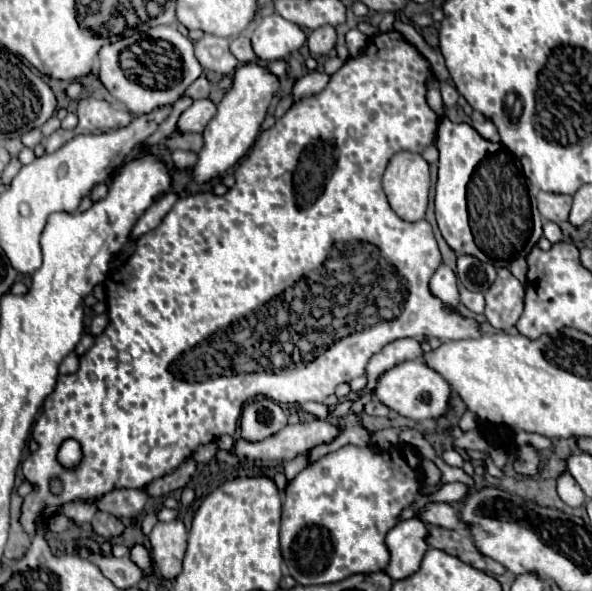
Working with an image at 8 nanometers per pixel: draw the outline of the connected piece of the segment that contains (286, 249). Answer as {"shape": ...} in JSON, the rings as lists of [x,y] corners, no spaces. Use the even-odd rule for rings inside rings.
{"shape":[[[379,33],[379,35],[375,35],[375,37],[369,37],[369,41],[367,41],[367,47],[365,47],[365,51],[361,53],[361,55],[357,55],[357,57],[353,57],[353,59],[349,59],[349,63],[345,63],[333,77],[331,77],[331,81],[329,81],[329,85],[319,93],[319,95],[313,95],[313,97],[303,97],[301,101],[297,101],[283,117],[279,117],[277,121],[275,121],[275,125],[271,127],[271,129],[265,129],[265,131],[261,131],[261,135],[259,135],[259,139],[255,141],[255,145],[253,145],[253,149],[251,149],[251,155],[247,155],[239,165],[237,165],[237,169],[235,169],[235,179],[237,179],[237,183],[235,183],[235,187],[231,187],[229,191],[227,191],[227,195],[223,195],[223,197],[219,197],[219,195],[213,195],[213,193],[197,193],[197,195],[191,195],[191,197],[183,197],[183,199],[179,199],[175,205],[173,205],[173,209],[163,217],[163,221],[161,221],[161,225],[159,227],[155,227],[153,231],[149,231],[149,233],[145,233],[139,241],[137,241],[137,249],[135,249],[135,253],[133,253],[133,257],[129,257],[129,261],[123,265],[123,267],[119,267],[117,271],[113,271],[113,273],[109,273],[109,277],[105,279],[105,291],[107,291],[107,305],[109,305],[109,325],[107,325],[107,329],[99,335],[99,337],[95,337],[95,345],[81,357],[81,367],[79,367],[79,371],[77,373],[73,373],[73,375],[59,375],[59,379],[57,379],[57,387],[55,387],[55,391],[45,399],[45,403],[43,403],[43,411],[41,411],[41,415],[37,417],[37,421],[35,421],[35,425],[33,425],[33,439],[35,439],[35,443],[39,445],[37,447],[37,451],[35,453],[31,453],[25,461],[23,461],[23,465],[21,465],[21,469],[23,469],[23,475],[25,475],[25,479],[35,487],[25,499],[23,499],[23,505],[21,505],[21,527],[25,529],[25,533],[29,533],[29,535],[33,535],[35,531],[37,531],[37,523],[39,523],[39,519],[41,519],[41,523],[47,523],[55,513],[59,513],[59,509],[65,505],[65,503],[71,503],[71,501],[97,501],[99,497],[103,497],[105,493],[109,493],[109,491],[113,491],[113,489],[143,489],[143,487],[147,487],[151,481],[155,481],[155,479],[159,479],[159,477],[165,477],[165,475],[171,475],[199,445],[205,445],[205,443],[211,443],[211,441],[215,441],[215,439],[219,439],[221,435],[235,435],[235,431],[237,431],[237,425],[239,425],[239,417],[241,417],[241,409],[243,409],[243,405],[245,405],[245,401],[249,401],[249,399],[255,399],[255,397],[267,397],[267,399],[273,399],[275,403],[305,403],[305,401],[325,401],[325,397],[329,397],[329,395],[333,395],[333,391],[335,391],[335,387],[337,385],[341,385],[341,383],[351,383],[355,377],[361,377],[361,375],[365,375],[365,367],[367,367],[367,363],[369,363],[369,359],[375,355],[375,353],[379,353],[381,351],[381,347],[383,345],[387,345],[387,343],[391,343],[391,341],[397,341],[397,339],[403,339],[403,337],[415,337],[415,339],[429,339],[429,337],[437,337],[439,341],[455,341],[455,339],[469,339],[469,337],[479,337],[481,333],[479,333],[479,327],[477,327],[477,323],[475,321],[471,321],[471,319],[463,319],[459,313],[451,313],[451,311],[445,311],[445,307],[443,307],[443,303],[439,301],[439,299],[435,299],[433,295],[431,295],[431,291],[429,291],[429,277],[435,273],[435,269],[441,265],[441,255],[439,255],[439,249],[437,249],[437,241],[435,241],[435,237],[433,237],[433,231],[431,231],[431,225],[425,221],[425,219],[421,219],[421,221],[413,221],[413,223],[409,223],[409,221],[403,221],[397,213],[393,213],[393,209],[389,207],[389,203],[387,203],[387,197],[384,193],[382,187],[382,177],[384,171],[387,167],[387,163],[389,163],[389,159],[397,153],[397,151],[403,151],[403,147],[411,147],[411,151],[413,153],[421,153],[425,147],[429,147],[429,145],[433,145],[435,143],[435,131],[437,131],[437,123],[439,123],[439,117],[429,109],[429,105],[427,105],[427,101],[425,101],[425,81],[427,81],[427,77],[431,75],[431,69],[429,69],[429,61],[427,59],[423,59],[417,51],[415,51],[415,47],[413,45],[409,45],[409,43],[405,43],[405,39],[403,39],[403,35],[399,35],[399,33]],[[67,439],[75,439],[75,441],[79,441],[79,445],[81,445],[81,453],[83,453],[83,459],[81,459],[81,463],[77,465],[77,467],[73,467],[73,469],[67,469],[67,467],[63,467],[61,463],[59,463],[59,459],[57,459],[57,451],[59,451],[59,447],[67,441]],[[51,477],[59,477],[61,481],[63,481],[63,493],[61,495],[57,495],[57,497],[53,497],[51,495],[51,491],[49,491],[49,479]]]}

